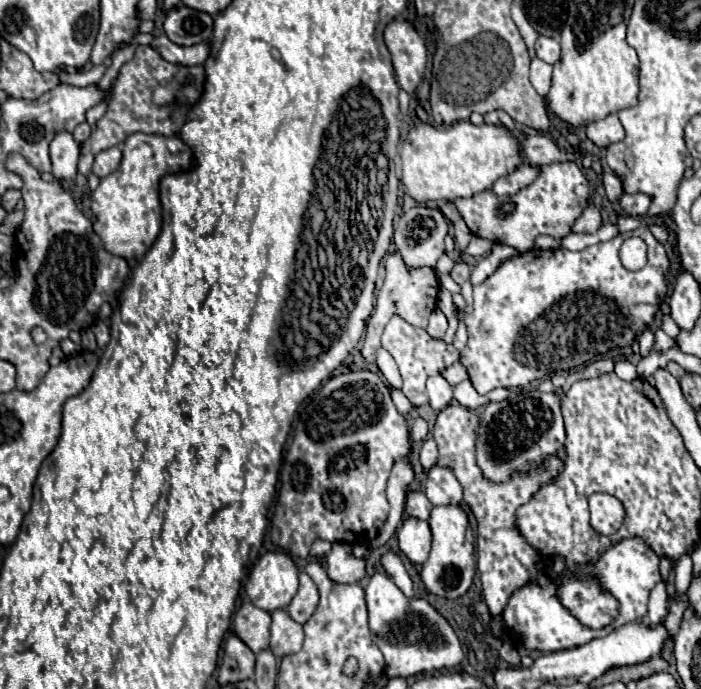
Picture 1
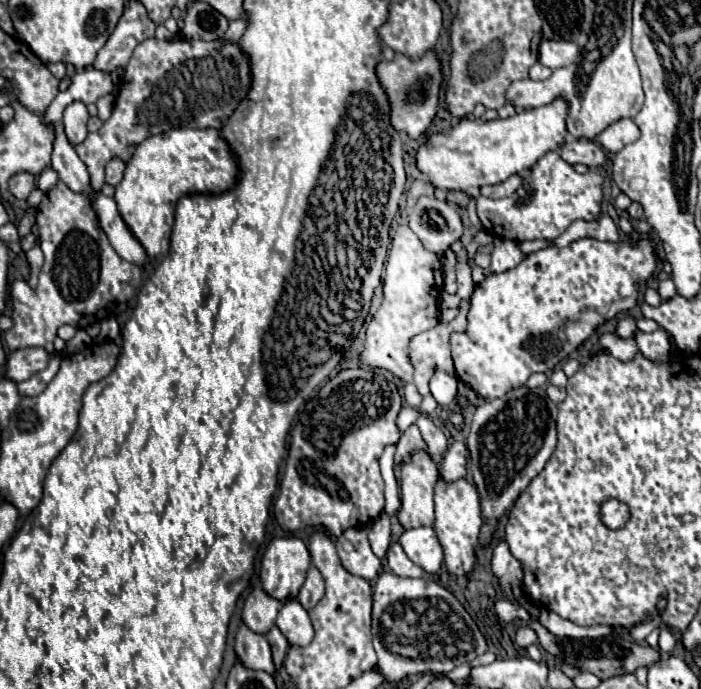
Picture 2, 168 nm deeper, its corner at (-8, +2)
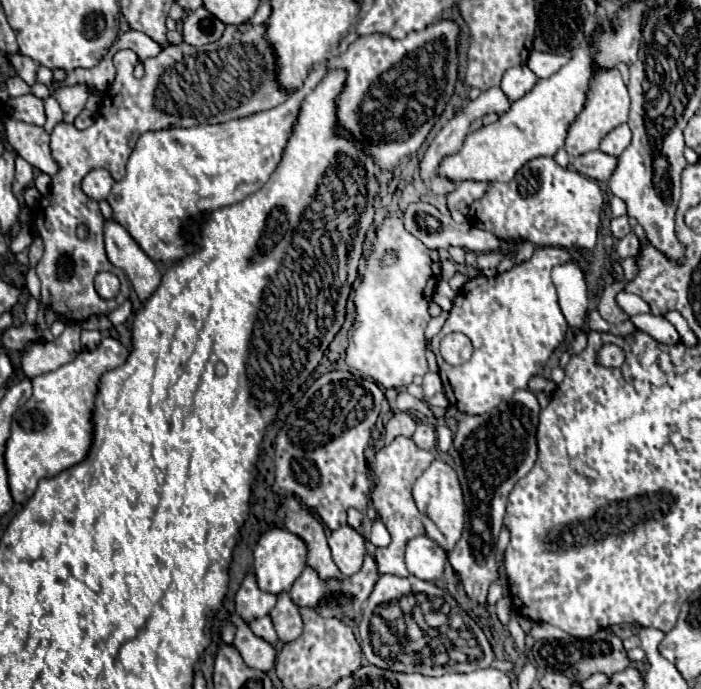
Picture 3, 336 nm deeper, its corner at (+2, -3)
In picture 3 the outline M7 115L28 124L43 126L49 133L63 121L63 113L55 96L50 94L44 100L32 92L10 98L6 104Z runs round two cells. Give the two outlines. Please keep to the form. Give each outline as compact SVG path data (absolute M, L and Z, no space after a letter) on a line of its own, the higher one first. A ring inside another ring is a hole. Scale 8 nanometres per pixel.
M32 92L10 98L6 104L7 115L28 124L44 126L46 122L44 101Z
M50 94L48 98L44 98L43 101L46 115L46 122L43 127L51 133L54 127L63 121L63 113L60 109L60 104L58 104L58 100L56 100L56 97L52 96L52 94Z

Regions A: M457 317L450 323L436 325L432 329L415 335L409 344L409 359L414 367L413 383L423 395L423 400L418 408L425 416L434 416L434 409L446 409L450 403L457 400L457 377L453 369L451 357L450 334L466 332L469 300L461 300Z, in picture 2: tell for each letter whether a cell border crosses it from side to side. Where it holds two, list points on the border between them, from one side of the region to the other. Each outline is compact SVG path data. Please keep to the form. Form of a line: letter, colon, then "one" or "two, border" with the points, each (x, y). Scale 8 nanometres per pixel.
A: two, border (454, 376), (441, 369), (435, 369), (429, 378), (429, 392), (440, 408)

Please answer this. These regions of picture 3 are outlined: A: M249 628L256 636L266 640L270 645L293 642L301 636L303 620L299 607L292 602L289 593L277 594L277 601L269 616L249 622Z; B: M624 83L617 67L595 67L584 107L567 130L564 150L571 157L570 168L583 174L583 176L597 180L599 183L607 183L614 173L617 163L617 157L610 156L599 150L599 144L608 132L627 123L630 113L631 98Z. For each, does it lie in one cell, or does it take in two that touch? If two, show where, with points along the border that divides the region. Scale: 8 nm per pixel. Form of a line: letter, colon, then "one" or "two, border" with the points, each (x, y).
A: two, border (269, 616), (274, 630), (279, 643)
B: two, border (598, 149), (586, 151), (571, 158)

